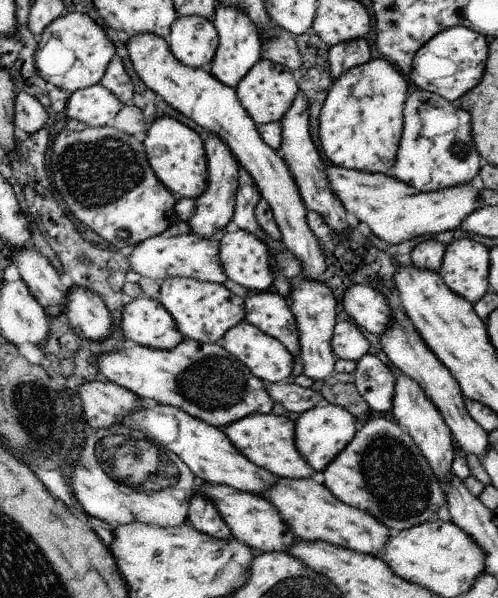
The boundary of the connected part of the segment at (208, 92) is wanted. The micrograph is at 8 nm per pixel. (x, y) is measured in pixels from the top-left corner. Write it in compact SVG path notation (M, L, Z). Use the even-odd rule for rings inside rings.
M154 33L131 36L126 44L128 56L140 80L160 94L174 110L192 118L198 126L208 128L210 135L218 135L232 151L240 167L245 168L254 179L261 198L268 201L276 224L281 232L281 241L303 262L302 277L321 280L326 270L317 236L307 223L307 208L288 165L281 154L262 140L258 125L240 104L235 88L220 82L208 68L192 68L182 64L170 50L164 37Z

